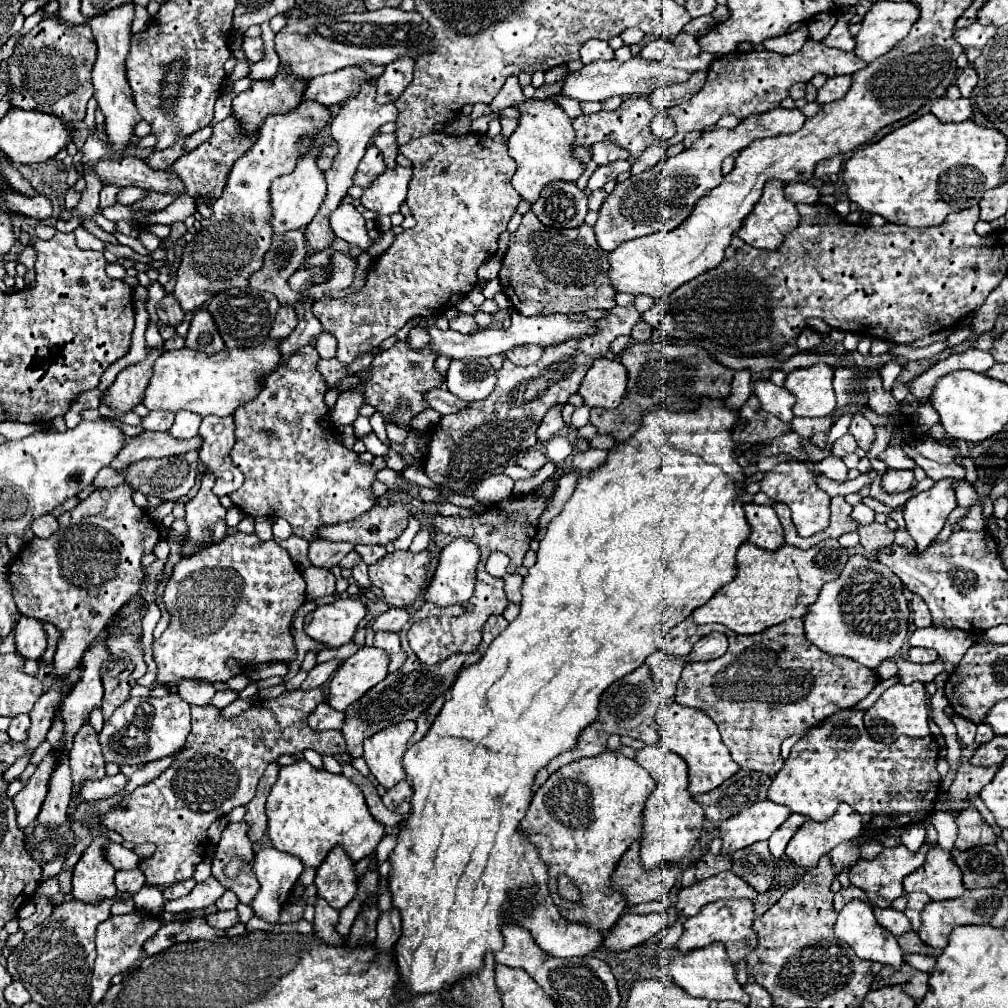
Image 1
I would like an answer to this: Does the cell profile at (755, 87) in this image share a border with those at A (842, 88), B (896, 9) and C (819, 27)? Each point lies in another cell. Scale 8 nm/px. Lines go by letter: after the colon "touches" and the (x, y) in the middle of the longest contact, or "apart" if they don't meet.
A: touches (840, 74)
B: touches (859, 57)
C: touches (816, 40)

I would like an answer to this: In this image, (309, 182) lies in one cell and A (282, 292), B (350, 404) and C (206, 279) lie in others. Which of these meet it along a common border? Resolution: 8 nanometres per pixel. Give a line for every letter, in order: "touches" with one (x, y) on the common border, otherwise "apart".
A: touches (288, 231)
B: apart
C: touches (270, 186)

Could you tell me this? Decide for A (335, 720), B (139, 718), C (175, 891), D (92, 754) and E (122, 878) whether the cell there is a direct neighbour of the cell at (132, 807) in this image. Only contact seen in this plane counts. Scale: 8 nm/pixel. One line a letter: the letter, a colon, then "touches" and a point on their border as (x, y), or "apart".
A: touches (315, 729)
B: touches (190, 728)
C: touches (176, 882)
D: apart
E: touches (143, 873)

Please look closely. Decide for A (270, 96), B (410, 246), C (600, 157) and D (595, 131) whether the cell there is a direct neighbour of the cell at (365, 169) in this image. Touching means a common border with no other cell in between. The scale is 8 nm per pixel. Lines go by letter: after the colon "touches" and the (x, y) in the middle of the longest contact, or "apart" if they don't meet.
A: apart
B: apart
C: apart
D: apart

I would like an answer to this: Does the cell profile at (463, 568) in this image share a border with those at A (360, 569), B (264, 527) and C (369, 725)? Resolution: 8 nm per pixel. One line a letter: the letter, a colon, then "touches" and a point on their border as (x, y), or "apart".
A: apart
B: apart
C: touches (444, 606)

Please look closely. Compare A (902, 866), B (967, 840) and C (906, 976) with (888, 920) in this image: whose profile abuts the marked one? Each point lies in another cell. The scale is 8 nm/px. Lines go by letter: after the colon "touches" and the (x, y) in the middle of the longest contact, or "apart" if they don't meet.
A: touches (882, 908)
B: apart
C: apart

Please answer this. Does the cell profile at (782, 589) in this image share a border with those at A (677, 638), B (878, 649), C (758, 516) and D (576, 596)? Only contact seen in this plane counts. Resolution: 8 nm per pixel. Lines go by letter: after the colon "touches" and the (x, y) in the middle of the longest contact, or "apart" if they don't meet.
A: touches (738, 632)
B: touches (823, 586)
C: touches (764, 548)
D: touches (724, 584)

